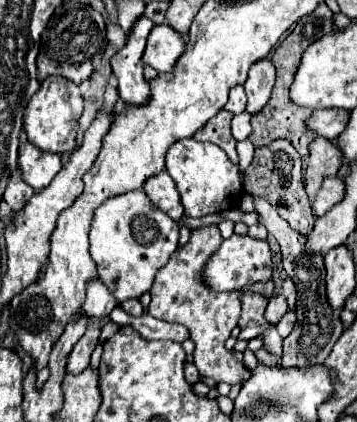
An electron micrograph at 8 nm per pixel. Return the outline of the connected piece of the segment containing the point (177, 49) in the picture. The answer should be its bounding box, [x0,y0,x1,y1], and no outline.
[143,25,185,73]

